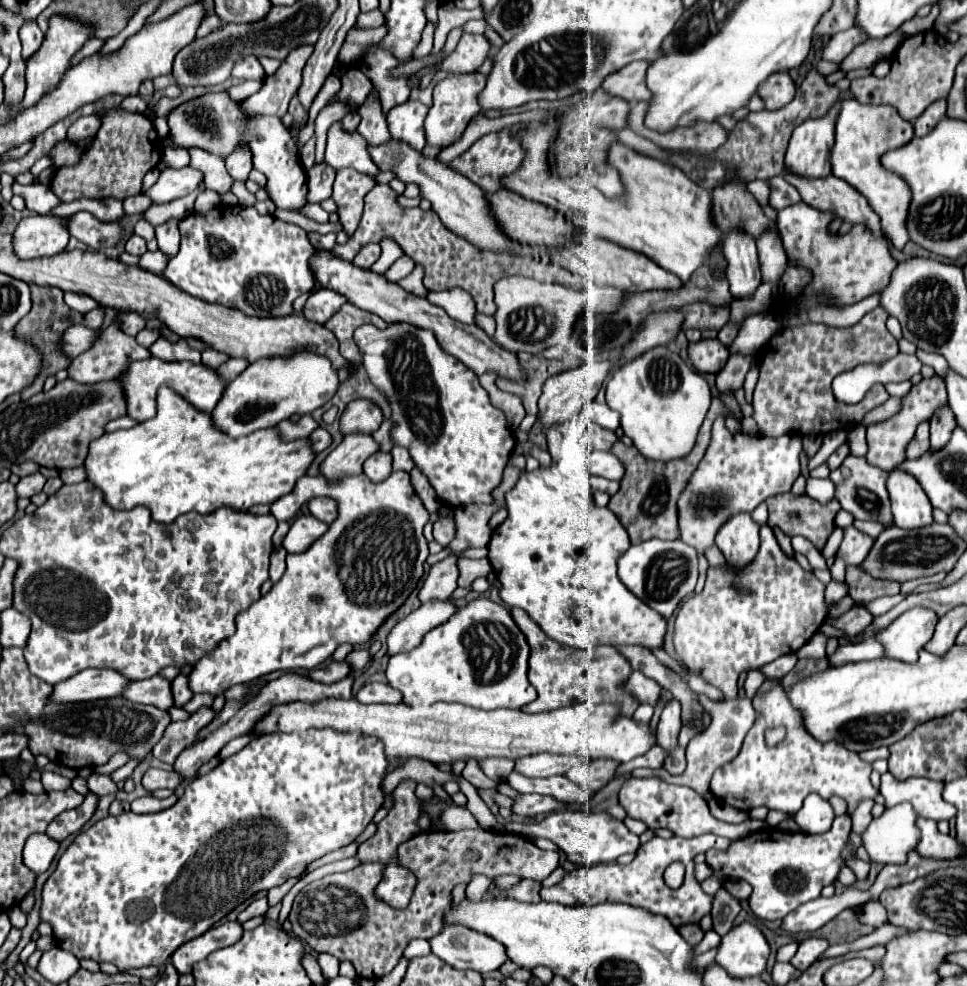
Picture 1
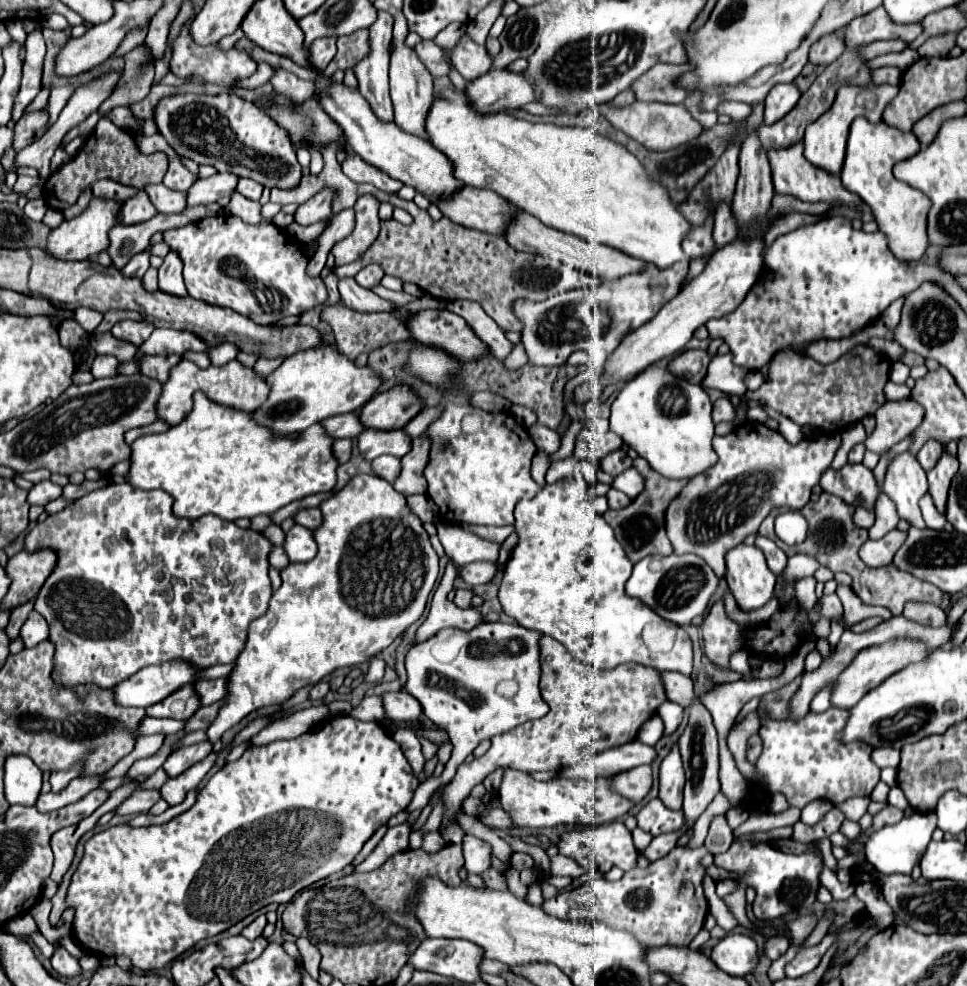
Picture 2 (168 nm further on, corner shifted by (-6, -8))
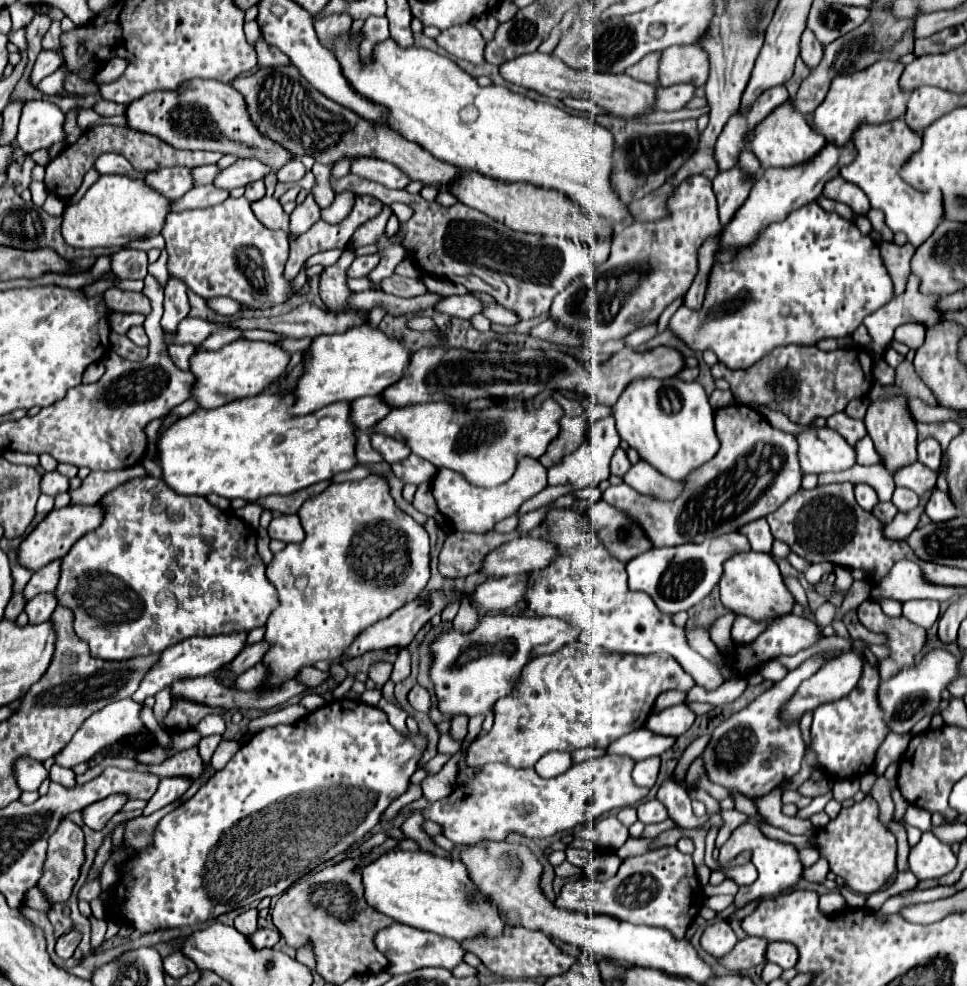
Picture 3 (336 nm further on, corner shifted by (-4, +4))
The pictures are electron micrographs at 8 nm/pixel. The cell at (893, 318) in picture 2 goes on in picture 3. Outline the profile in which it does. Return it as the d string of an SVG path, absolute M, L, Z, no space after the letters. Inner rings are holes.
M881 242L881 256L885 262L885 268L895 284L895 296L905 292L905 282L907 276L911 274L911 258L915 254L915 246L911 244L891 244L891 242Z

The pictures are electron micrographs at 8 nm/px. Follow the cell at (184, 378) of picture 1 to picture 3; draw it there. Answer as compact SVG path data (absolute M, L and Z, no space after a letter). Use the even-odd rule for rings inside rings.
M243 338L215 352L197 350L189 360L189 370L195 376L195 382L191 386L191 398L201 408L217 408L237 398L257 396L265 392L285 372L289 358L291 356L287 352L271 346L269 342L251 342Z

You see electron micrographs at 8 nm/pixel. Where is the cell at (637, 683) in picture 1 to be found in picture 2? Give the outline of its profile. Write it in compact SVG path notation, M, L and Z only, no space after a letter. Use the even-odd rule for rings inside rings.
M667 700L667 702L663 702L659 706L659 716L663 718L663 724L665 724L663 732L669 736L669 734L673 734L679 728L679 724L683 720L683 708L679 704Z

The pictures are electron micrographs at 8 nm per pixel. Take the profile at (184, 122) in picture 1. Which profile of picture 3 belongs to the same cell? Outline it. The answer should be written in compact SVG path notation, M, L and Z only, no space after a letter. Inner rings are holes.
M187 80L177 90L155 90L127 108L129 128L149 132L167 144L183 150L209 150L221 154L235 154L237 158L255 158L275 172L293 160L291 152L279 142L257 130L249 116L247 102L231 86L219 80Z

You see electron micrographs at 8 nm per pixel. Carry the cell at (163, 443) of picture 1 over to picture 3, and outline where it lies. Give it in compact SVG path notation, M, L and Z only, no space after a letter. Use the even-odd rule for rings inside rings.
M259 394L253 398L231 400L219 408L197 408L193 414L179 418L169 428L161 430L157 442L157 462L163 470L163 482L183 496L225 496L229 500L243 498L247 502L261 500L271 494L291 494L311 484L331 480L335 474L351 470L355 460L355 428L349 424L349 402L329 404L307 416L289 416L287 404L291 396L277 398L275 394Z

